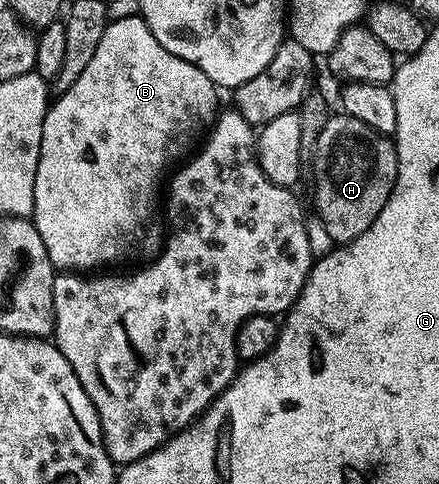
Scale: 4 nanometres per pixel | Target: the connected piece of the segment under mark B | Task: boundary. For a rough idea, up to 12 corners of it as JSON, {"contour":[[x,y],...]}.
{"contour":[[141,16],[46,110],[55,270],[163,244],[158,188],[220,112]]}

